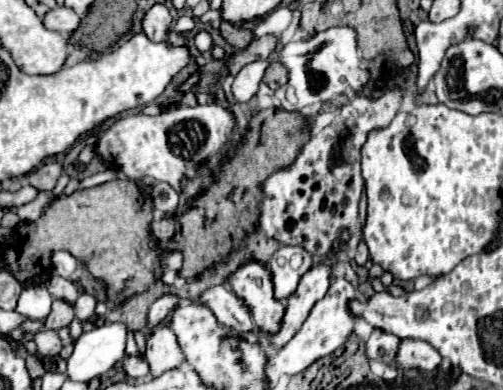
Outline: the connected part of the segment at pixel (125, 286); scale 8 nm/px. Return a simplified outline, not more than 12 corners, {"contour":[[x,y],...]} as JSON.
{"contour":[[133,181],[59,195],[19,269],[69,251],[121,305],[155,283],[151,203]]}

